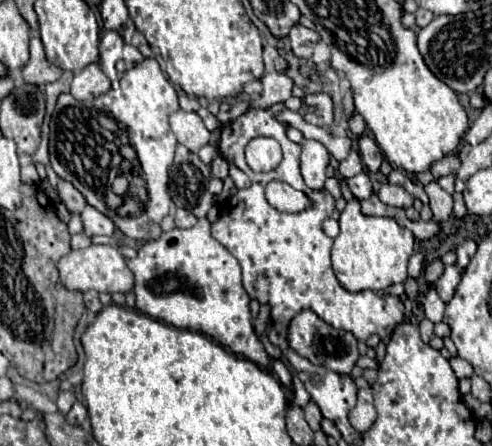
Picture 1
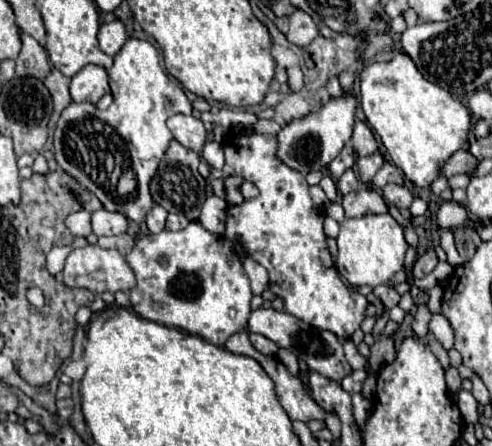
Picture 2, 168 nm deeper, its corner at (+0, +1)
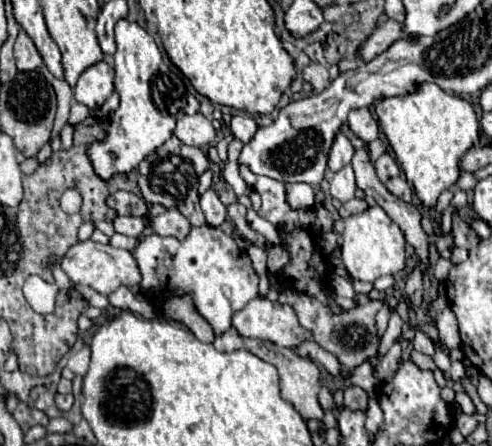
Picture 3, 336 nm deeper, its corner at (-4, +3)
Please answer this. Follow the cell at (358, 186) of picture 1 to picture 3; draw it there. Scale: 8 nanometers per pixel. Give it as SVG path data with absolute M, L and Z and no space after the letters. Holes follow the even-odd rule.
M345 165L341 171L335 173L333 181L331 181L331 197L333 199L339 199L341 203L349 201L355 197L355 189L357 189L357 183L355 183L355 173L353 173L353 167L351 165Z

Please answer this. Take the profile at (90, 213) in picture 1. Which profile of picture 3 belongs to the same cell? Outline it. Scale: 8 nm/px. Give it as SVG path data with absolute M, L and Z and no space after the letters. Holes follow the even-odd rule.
M117 215L113 219L113 227L117 233L123 233L123 235L129 235L129 237L139 237L145 229L145 223L141 217L121 217Z

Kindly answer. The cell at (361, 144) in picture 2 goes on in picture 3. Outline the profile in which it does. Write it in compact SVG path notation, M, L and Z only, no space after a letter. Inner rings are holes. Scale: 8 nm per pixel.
M367 107L355 109L349 113L349 129L365 145L369 145L371 141L375 141L379 137L379 125Z

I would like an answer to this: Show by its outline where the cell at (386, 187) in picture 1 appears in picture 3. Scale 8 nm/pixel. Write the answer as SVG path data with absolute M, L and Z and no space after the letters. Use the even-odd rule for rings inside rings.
M403 175L389 179L389 181L385 183L385 187L387 187L395 197L399 197L399 199L411 203L411 195L413 195L413 191L411 191L411 187L407 185L407 179L405 179Z

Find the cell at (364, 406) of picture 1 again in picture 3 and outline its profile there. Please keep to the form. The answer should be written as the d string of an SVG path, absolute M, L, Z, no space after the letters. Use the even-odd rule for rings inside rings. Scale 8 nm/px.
M347 387L345 389L345 407L353 411L365 411L367 409L367 393L361 387Z

